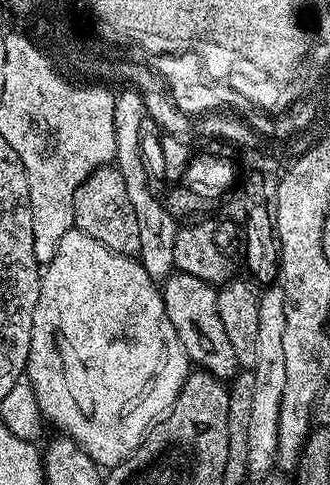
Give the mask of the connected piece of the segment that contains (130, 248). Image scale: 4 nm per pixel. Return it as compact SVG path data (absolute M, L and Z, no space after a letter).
M98 168L88 180L81 182L75 195L75 227L97 238L97 242L104 244L110 252L138 257L141 250L141 226L137 222L133 202L129 202L129 194L125 191L125 178L121 178L118 168Z

